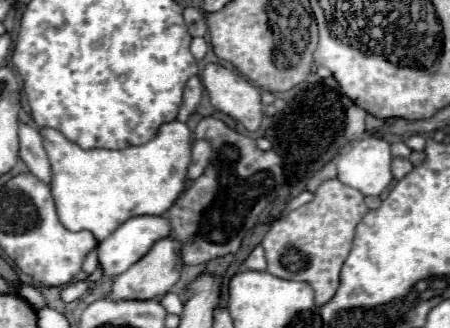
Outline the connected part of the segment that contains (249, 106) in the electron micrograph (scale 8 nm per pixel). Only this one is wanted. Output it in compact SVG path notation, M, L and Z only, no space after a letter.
M207 63L201 73L201 81L207 89L211 105L217 111L231 115L249 131L255 131L261 125L261 93L239 73L233 73L231 69L217 63Z

